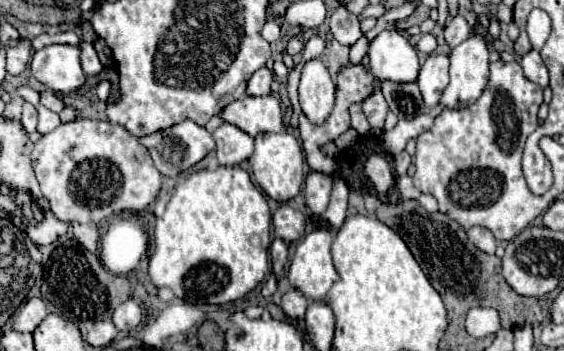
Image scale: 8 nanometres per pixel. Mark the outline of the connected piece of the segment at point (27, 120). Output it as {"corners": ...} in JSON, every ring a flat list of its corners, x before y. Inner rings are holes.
{"corners":[[29,102,23,104,23,126,25,126,27,132,35,132,37,130,37,110]]}

